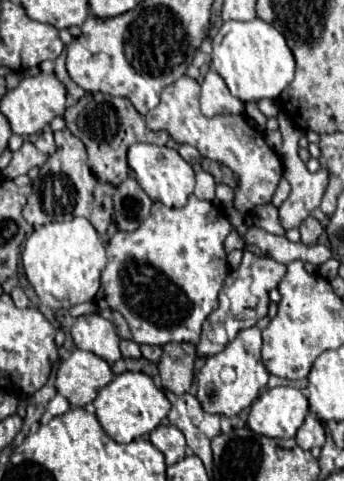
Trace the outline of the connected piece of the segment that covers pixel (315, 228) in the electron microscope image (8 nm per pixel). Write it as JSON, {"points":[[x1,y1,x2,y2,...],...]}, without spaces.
{"points":[[307,218,299,226,299,232,301,232,301,242,303,244,317,244,317,240,319,240,319,236,323,232,323,226,315,218]]}

